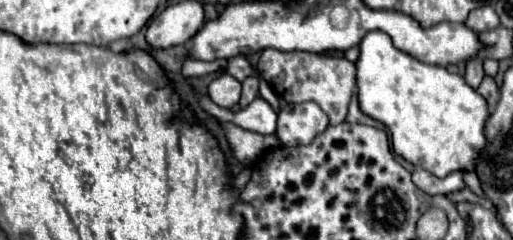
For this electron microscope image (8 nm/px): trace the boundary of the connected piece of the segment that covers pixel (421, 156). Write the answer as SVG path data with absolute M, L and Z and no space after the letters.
M380 30L362 38L356 70L360 110L388 128L396 154L438 178L456 170L472 172L478 166L478 150L486 146L484 126L490 108L462 76L396 50L390 36Z

